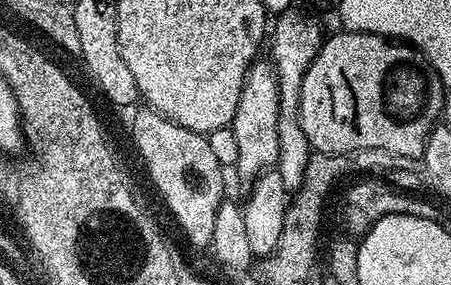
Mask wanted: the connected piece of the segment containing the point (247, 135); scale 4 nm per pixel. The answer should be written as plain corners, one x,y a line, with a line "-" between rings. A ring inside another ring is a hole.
257,60
248,69
244,77
242,96
234,112
231,129
235,143
238,144
238,158
234,173
240,178
256,178
263,170
268,170
256,182
256,191
252,202
243,203
246,220
246,237
250,243
250,252
255,255
273,253
282,239
282,230
286,220
290,201
290,191
282,184
279,170
273,168
278,160
278,116
280,115
280,93
276,69
268,60

